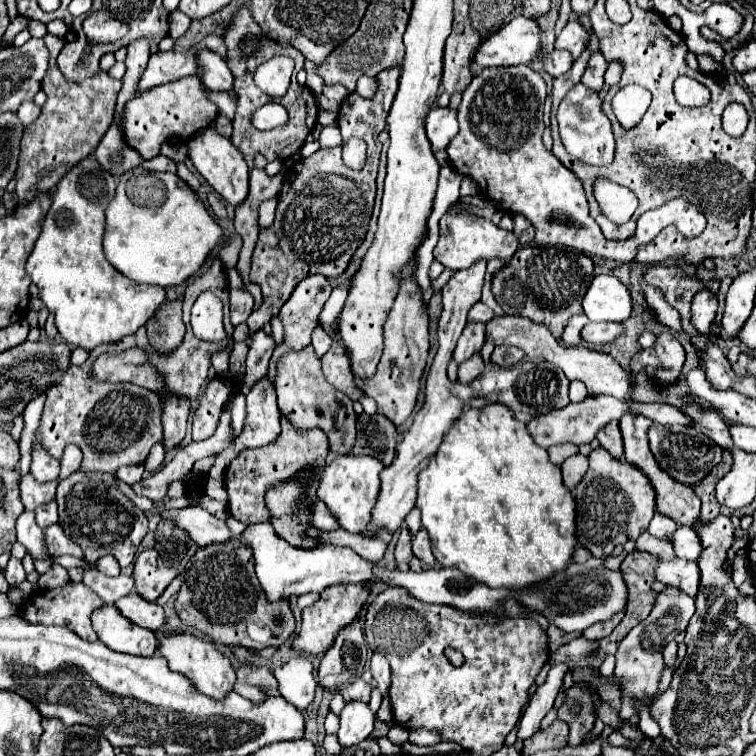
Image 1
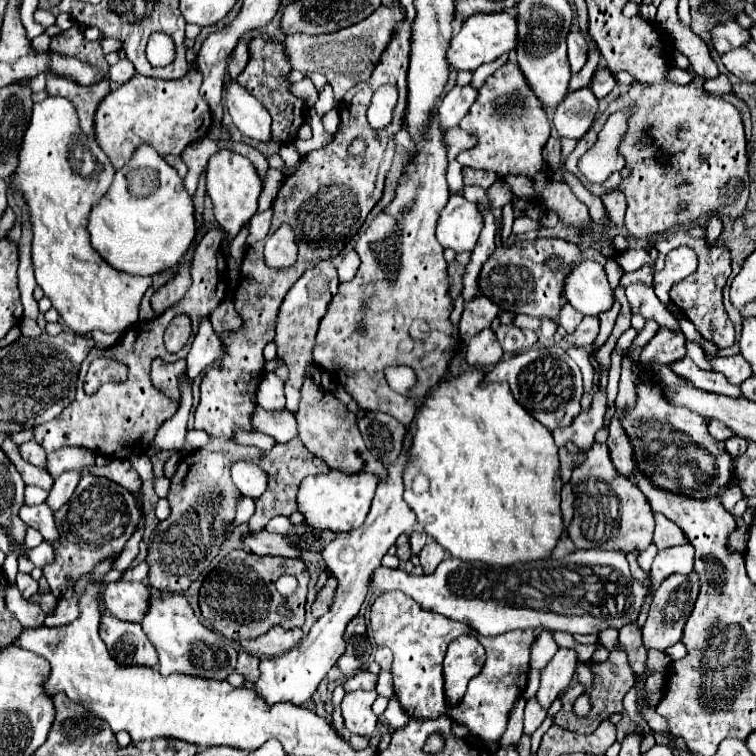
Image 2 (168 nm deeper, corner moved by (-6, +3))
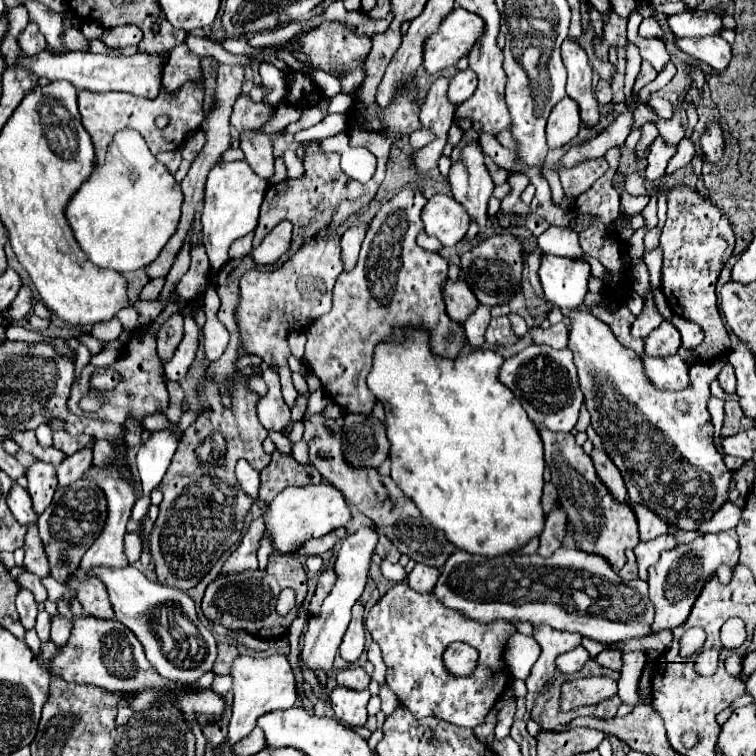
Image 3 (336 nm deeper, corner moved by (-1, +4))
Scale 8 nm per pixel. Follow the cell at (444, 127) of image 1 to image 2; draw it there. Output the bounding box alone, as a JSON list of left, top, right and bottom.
[438,85,478,131]

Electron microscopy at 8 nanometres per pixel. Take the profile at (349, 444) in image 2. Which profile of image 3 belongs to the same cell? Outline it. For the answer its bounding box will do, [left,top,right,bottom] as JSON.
[303,414,455,568]

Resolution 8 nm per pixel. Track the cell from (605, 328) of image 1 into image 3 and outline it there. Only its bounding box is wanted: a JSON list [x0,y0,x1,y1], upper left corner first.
[531,322,567,348]

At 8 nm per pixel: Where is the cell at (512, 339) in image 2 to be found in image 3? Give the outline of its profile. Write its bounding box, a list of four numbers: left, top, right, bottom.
[485,316,519,346]

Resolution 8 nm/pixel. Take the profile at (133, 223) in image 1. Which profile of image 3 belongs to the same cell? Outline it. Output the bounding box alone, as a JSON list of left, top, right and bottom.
[65,130,181,272]

